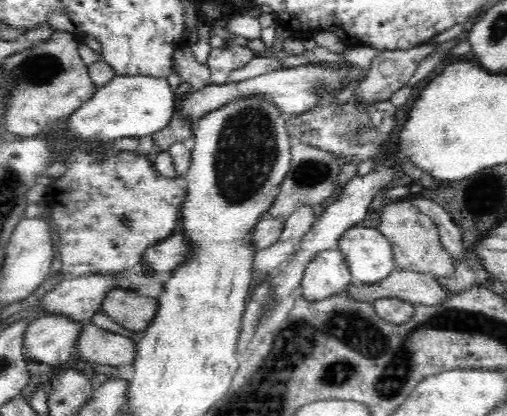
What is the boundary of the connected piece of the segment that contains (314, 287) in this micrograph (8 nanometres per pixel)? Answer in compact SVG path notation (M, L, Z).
M336 248L321 251L307 264L299 286L303 301L318 302L344 292L351 283L350 269Z

